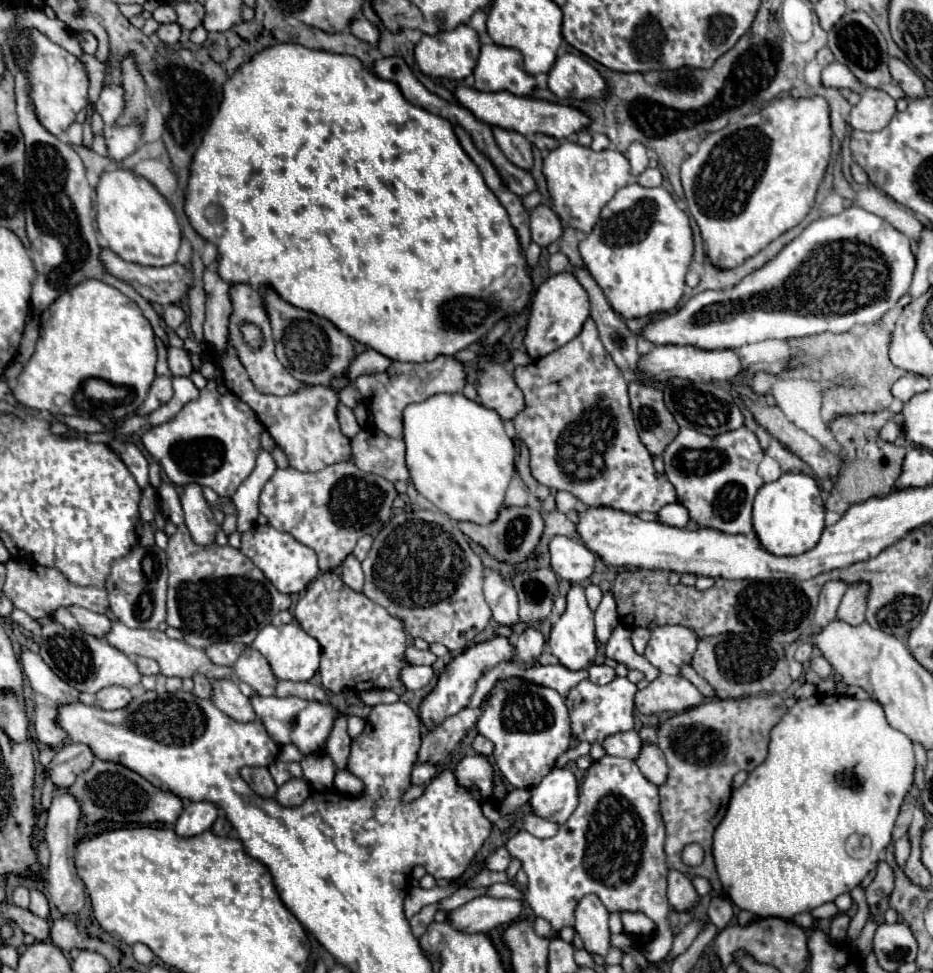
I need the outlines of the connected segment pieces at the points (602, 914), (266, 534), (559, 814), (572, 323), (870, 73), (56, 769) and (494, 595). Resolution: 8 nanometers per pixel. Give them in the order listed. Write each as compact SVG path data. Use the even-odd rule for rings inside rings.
M585 895L575 909L575 931L581 935L589 953L607 955L609 945L609 911L597 895Z
M255 525L253 529L241 535L241 551L269 577L269 581L281 593L301 593L305 587L319 575L317 553L299 541L295 541L289 533L281 533L271 525Z
M555 767L531 789L531 807L539 817L563 825L579 803L579 787L571 769Z
M557 273L549 277L535 293L531 307L529 307L529 319L527 319L527 329L525 329L525 351L531 359L541 359L571 339L575 339L589 317L589 299L581 283L573 277L573 273Z
M849 11L847 15L843 15L837 21L837 25L829 31L829 43L827 45L829 45L831 53L835 55L835 59L841 61L843 65L847 65L855 73L855 77L863 83L863 87L883 89L893 99L905 97L905 93L901 93L901 87L893 81L893 77L889 75L889 69L887 69L889 55L887 55L885 37L865 11Z
M69 743L57 751L47 769L51 771L51 779L55 785L71 787L75 783L75 777L93 765L93 759L95 755L89 745Z
M495 569L487 571L485 577L485 599L493 611L493 619L501 625L515 625L517 615L517 593L509 581Z

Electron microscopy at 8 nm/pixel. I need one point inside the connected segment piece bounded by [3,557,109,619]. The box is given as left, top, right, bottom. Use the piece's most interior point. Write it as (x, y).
(38, 591)

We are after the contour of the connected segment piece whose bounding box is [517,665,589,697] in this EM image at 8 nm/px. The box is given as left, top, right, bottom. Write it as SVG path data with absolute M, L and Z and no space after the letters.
M533 665L529 669L521 669L521 673L517 673L517 677L521 677L521 681L525 681L529 685L555 689L561 697L567 697L569 691L577 683L581 683L583 679L589 677L589 673L587 671L573 673L573 671L565 669L563 665Z

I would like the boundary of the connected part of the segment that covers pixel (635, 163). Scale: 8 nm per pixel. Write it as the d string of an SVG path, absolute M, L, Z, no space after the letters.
M631 143L631 147L629 147L629 151L627 151L627 159L629 159L629 163L631 163L631 173L633 175L639 175L639 173L643 173L645 169L647 169L647 163L649 163L649 159L647 159L647 155L645 155L645 145L641 145L641 143Z

